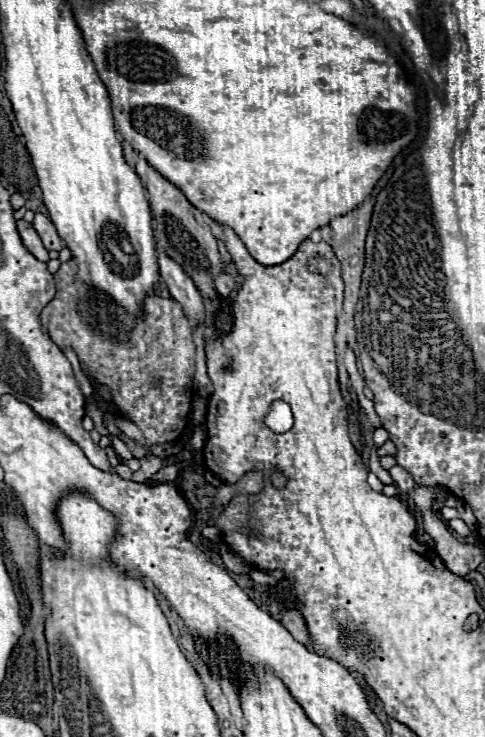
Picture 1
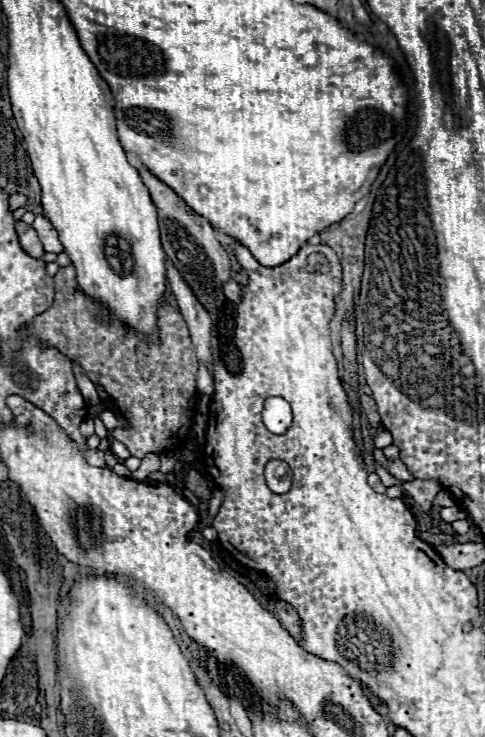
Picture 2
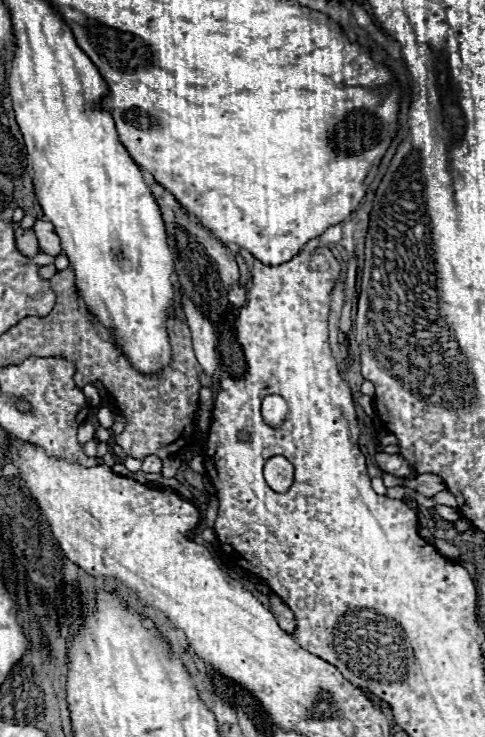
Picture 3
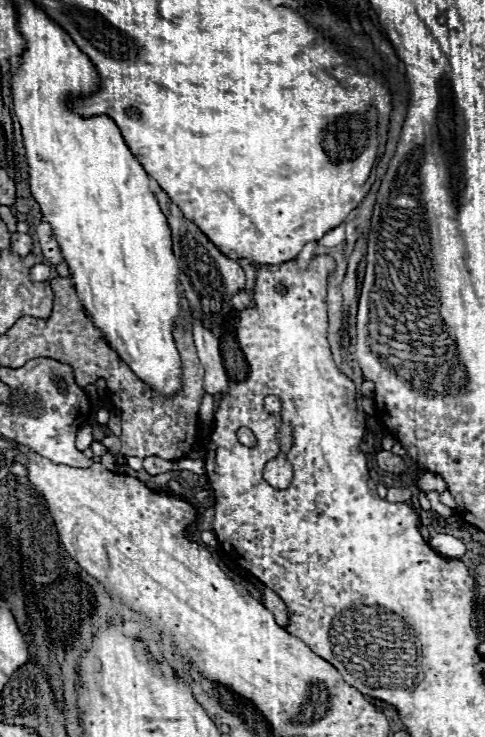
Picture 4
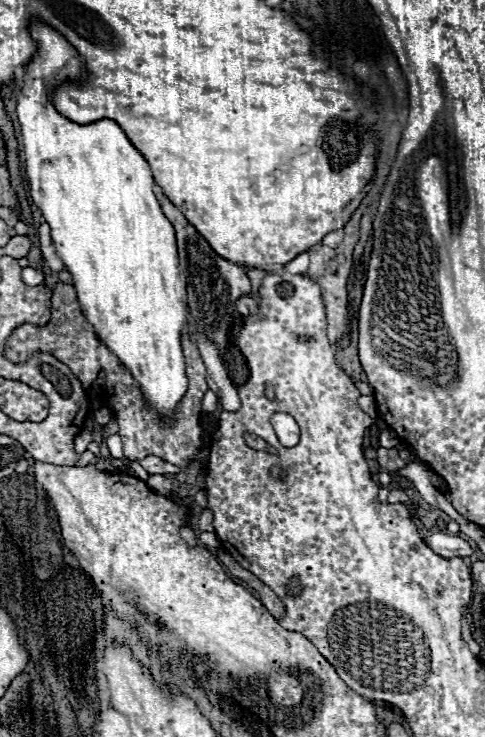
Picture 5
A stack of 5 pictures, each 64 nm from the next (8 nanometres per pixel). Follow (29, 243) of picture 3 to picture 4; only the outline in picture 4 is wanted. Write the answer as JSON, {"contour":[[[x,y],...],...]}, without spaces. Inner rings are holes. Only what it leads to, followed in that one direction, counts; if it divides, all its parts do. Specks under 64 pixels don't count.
{"contour":[[[12,234],[12,240],[10,240],[10,250],[16,254],[16,256],[28,256],[30,250],[32,250],[32,238],[30,234]]]}

